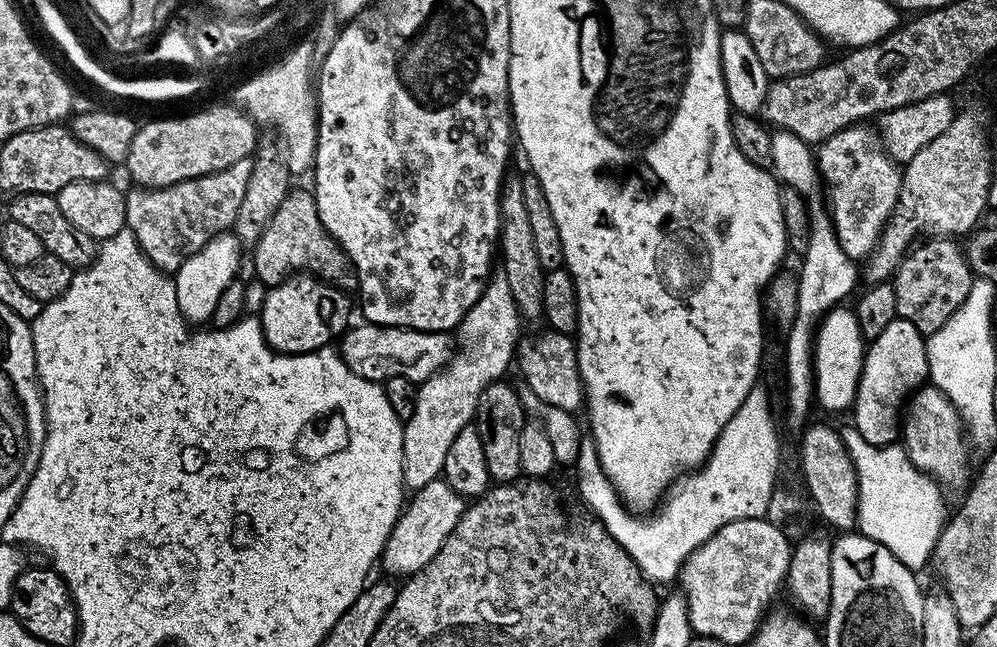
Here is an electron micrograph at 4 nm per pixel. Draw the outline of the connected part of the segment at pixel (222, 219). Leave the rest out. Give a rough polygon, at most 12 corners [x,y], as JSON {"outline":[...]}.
{"outline":[[234,166],[165,188],[133,187],[126,227],[175,274],[235,229],[254,170]]}

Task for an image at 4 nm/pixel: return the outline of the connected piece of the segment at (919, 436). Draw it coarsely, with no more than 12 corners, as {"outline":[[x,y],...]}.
{"outline":[[940,388],[902,412],[902,447],[937,484],[965,487],[970,444]]}

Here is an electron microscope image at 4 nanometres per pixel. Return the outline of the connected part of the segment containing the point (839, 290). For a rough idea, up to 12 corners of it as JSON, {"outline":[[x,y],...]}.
{"outline":[[772,132],[771,171],[810,205],[784,340],[788,424],[814,409],[812,350],[824,315],[857,291],[857,261],[836,237],[818,156]]}

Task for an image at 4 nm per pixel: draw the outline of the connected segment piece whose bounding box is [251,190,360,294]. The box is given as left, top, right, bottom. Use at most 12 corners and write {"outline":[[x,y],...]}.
{"outline":[[289,191],[251,249],[264,286],[360,279],[311,191]]}

